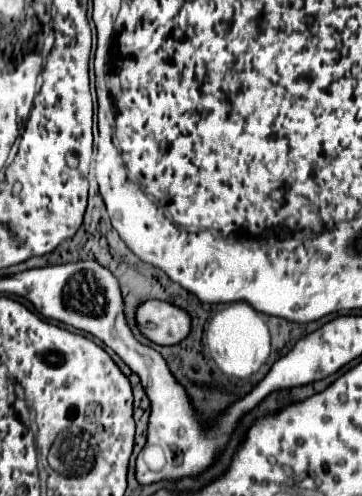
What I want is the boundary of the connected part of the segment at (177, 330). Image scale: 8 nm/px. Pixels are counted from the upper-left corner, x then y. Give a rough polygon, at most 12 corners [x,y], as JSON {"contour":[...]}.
{"contour":[[161,300],[135,310],[139,332],[159,346],[191,330],[185,310]]}

